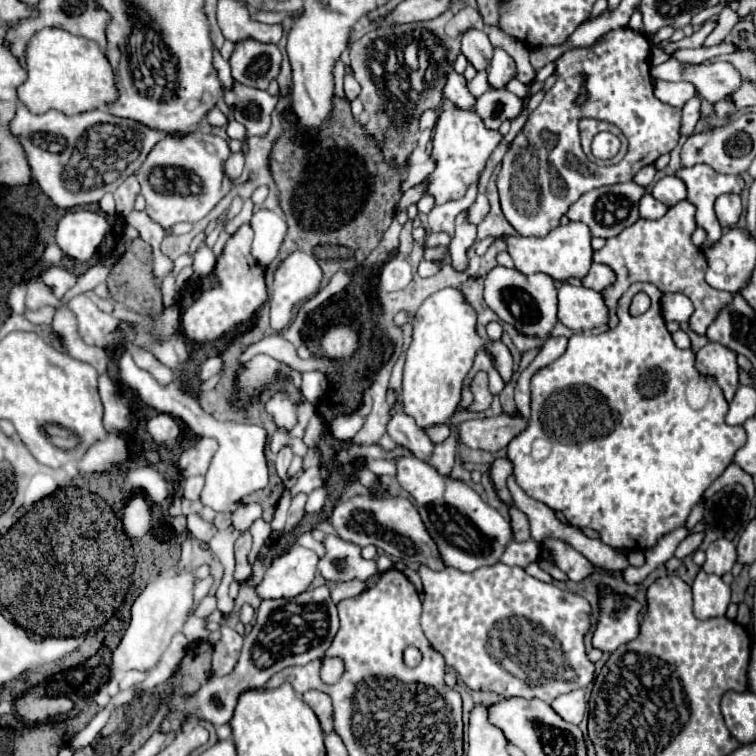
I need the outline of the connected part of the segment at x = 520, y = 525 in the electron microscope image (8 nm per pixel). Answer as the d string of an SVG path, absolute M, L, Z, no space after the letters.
M513 505L509 507L509 515L511 515L511 527L513 527L513 537L517 541L527 541L529 539L529 521L527 517L515 509Z

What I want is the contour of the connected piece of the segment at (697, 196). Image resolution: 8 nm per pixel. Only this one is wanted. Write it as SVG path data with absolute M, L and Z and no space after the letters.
M707 165L679 167L675 175L687 185L687 201L697 207L695 219L707 231L707 241L703 243L703 249L707 249L722 237L722 227L714 212L715 199L723 193L741 193L745 183L735 175L719 175Z

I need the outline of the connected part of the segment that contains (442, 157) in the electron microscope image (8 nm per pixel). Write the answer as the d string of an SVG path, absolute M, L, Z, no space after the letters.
M455 105L443 107L439 121L435 125L435 137L433 137L433 157L437 161L437 169L429 175L429 187L427 193L435 197L437 205L463 197L467 187L473 181L479 181L479 175L491 155L491 151L499 145L501 133L485 129L483 121L477 117L475 111L463 111Z

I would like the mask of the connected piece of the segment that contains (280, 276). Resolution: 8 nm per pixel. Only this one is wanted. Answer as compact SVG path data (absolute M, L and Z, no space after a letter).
M295 251L281 261L271 291L271 327L275 333L291 323L297 303L307 301L319 291L321 279L323 271L313 255Z

